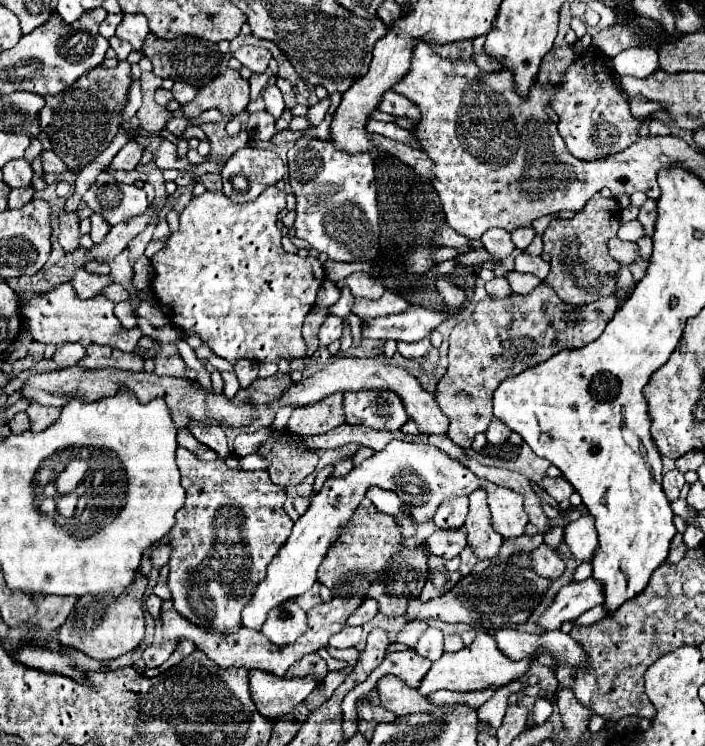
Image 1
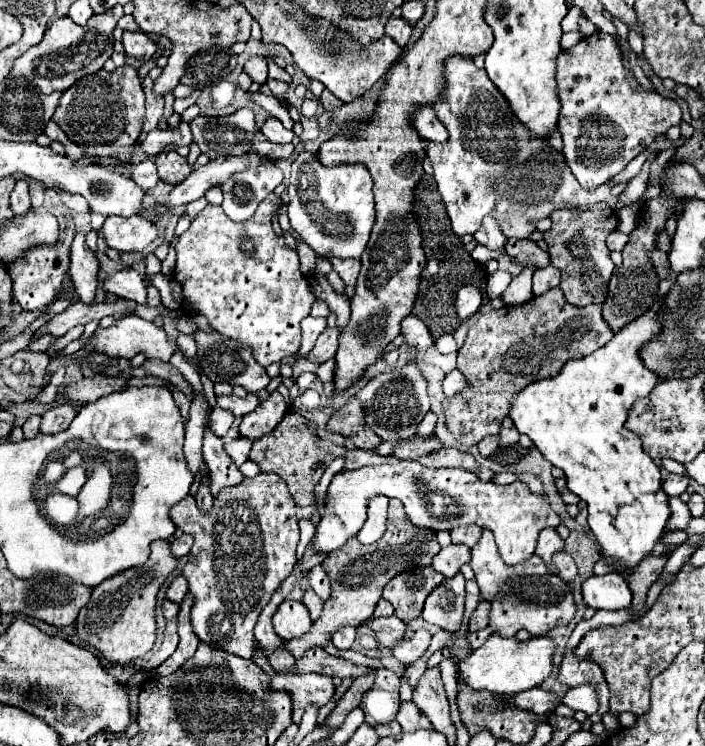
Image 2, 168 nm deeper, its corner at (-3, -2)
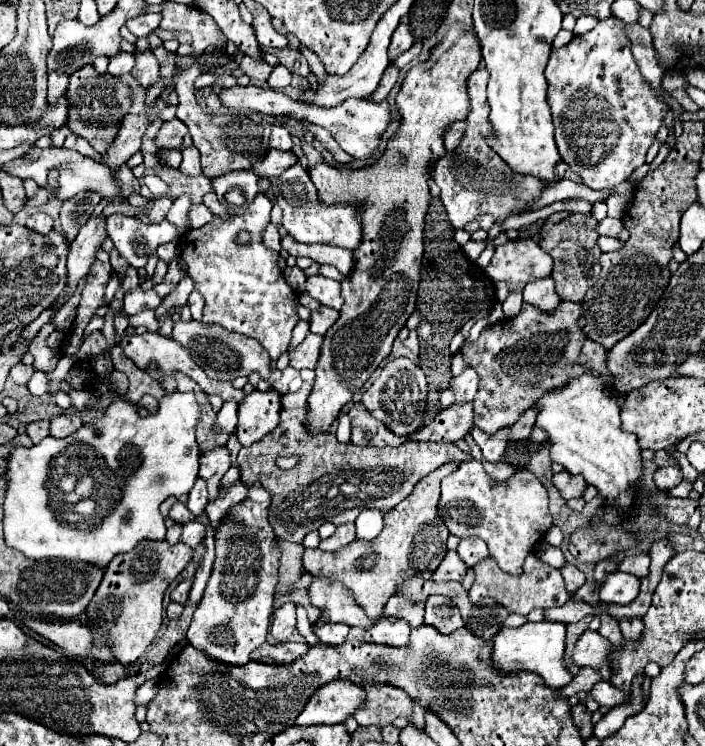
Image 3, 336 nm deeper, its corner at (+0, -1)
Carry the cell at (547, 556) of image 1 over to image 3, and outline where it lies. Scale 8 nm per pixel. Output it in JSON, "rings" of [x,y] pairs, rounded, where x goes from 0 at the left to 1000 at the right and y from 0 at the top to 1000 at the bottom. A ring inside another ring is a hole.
{"rings":[[[803,755],[797,763],[794,763],[800,779],[803,779],[803,790],[806,795],[814,795],[820,787],[826,787],[831,782],[828,776],[828,768],[823,763],[817,763],[811,755]]]}

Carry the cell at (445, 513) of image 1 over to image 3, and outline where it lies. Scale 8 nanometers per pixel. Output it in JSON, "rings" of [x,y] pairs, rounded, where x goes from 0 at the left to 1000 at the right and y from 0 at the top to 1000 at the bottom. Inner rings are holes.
{"rings":[[[661,720],[661,723],[652,723],[650,744],[664,760],[672,760],[681,749],[692,747],[692,733],[678,720]]]}

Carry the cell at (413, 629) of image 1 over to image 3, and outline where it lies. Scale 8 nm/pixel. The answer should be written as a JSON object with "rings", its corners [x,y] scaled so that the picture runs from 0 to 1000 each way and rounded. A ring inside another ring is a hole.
{"rings":[[[445,773],[437,792],[443,808],[457,819],[462,816],[468,832],[474,835],[491,835],[508,843],[525,843],[533,835],[533,830],[519,827],[519,822],[508,811],[499,811],[505,806],[494,795],[494,790],[488,790],[488,784],[479,779]]]}

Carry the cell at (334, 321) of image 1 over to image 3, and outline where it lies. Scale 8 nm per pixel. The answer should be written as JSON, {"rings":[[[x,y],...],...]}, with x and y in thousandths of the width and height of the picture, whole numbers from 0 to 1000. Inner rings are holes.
{"rings":[[[440,446],[426,465],[409,468],[411,489],[417,495],[445,495],[451,479],[454,479],[454,462],[457,462],[457,457],[460,457],[460,452]]]}

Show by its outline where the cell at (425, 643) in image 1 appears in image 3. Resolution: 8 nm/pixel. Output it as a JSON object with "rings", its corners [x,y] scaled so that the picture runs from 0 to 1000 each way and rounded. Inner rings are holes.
{"rings":[[[539,827],[528,843],[516,849],[516,857],[522,862],[539,862],[539,865],[579,865],[582,859],[582,838],[573,830],[562,827]]]}

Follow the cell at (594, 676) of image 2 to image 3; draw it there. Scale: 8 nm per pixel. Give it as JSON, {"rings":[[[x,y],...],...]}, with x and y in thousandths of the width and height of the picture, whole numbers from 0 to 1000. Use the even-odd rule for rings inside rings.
{"rings":[[[831,843],[811,873],[811,886],[823,894],[840,894],[851,902],[854,910],[865,910],[865,891],[862,891],[862,870],[865,870],[865,859],[857,857],[848,846]]]}

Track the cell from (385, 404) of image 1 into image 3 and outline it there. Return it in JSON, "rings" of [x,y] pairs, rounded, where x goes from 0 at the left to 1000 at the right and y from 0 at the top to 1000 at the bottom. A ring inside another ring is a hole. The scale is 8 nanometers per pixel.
{"rings":[[[576,479],[550,484],[542,492],[536,508],[513,527],[513,543],[533,562],[545,564],[545,570],[550,570],[550,575],[556,575],[556,580],[562,580],[562,583],[582,583],[582,580],[593,578],[601,567],[601,548],[604,548],[604,503],[601,503],[601,497]]]}

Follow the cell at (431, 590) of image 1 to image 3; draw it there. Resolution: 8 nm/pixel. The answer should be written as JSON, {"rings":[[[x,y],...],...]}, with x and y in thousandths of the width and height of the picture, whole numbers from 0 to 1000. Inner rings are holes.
{"rings":[[[627,800],[627,808],[616,811],[616,808],[604,808],[604,824],[601,824],[601,835],[613,838],[618,843],[624,843],[624,849],[641,849],[647,843],[652,843],[658,838],[652,819],[647,811],[641,811],[638,800]]]}

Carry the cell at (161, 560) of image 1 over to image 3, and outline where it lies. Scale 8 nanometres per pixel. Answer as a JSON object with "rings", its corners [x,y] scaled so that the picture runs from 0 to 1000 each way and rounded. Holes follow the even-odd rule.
{"rings":[[[270,698],[270,701],[264,701],[264,704],[258,706],[258,720],[255,720],[255,725],[264,728],[267,733],[284,731],[287,723],[289,723],[289,704],[287,704],[287,701]]]}

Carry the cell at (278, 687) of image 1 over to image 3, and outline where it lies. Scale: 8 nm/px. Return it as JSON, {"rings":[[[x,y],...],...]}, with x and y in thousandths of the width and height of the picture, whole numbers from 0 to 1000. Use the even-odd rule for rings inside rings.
{"rings":[[[468,913],[437,937],[420,972],[477,972],[516,942],[516,929],[499,913]]]}

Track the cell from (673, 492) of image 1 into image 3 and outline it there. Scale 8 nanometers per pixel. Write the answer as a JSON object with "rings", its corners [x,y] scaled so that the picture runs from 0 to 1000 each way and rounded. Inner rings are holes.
{"rings":[[[962,623],[936,626],[936,629],[928,634],[928,645],[930,645],[930,653],[939,655],[939,658],[948,658],[948,655],[959,653],[959,650],[967,645],[965,626],[962,626]]]}

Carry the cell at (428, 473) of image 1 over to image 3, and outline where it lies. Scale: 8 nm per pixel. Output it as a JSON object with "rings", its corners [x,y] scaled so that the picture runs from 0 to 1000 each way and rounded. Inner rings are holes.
{"rings":[[[675,615],[652,621],[644,634],[627,642],[621,682],[641,717],[687,723],[695,744],[706,752],[706,760],[726,771],[740,768],[746,744],[757,739],[757,733],[783,706],[783,690],[777,688],[777,661],[755,634],[738,629],[721,645],[706,647],[689,637],[684,621]]]}

